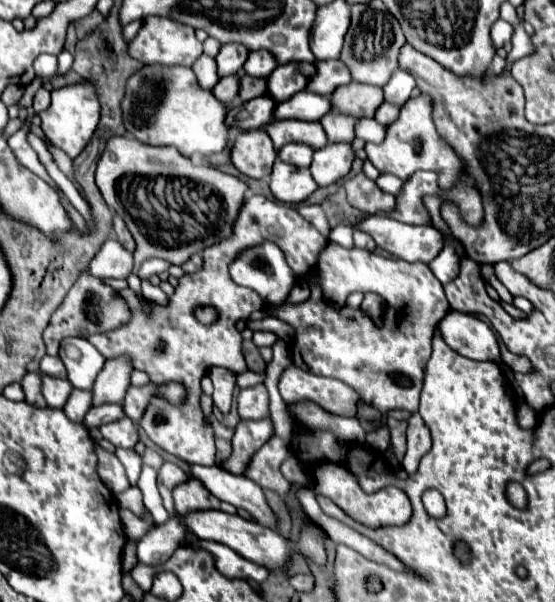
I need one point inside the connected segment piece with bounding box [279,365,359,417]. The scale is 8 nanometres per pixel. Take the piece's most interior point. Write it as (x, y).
(295, 384)

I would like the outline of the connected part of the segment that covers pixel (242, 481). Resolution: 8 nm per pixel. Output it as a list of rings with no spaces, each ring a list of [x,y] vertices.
[[[191,465],[191,469],[193,469],[193,477],[201,479],[215,497],[219,497],[221,501],[227,501],[235,507],[243,507],[245,511],[251,513],[251,517],[257,523],[277,529],[279,519],[273,513],[273,509],[269,507],[269,503],[263,495],[263,489],[257,483],[253,483],[247,477],[231,475],[217,465],[211,465],[211,467]]]

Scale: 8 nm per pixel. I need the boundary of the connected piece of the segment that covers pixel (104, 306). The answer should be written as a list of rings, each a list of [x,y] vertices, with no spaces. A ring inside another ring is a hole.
[[[85,269],[77,283],[71,287],[71,291],[67,293],[67,299],[61,303],[59,311],[55,311],[55,315],[51,317],[49,327],[43,333],[45,345],[47,345],[47,353],[49,355],[57,355],[59,353],[59,345],[65,337],[91,337],[97,333],[107,333],[113,331],[121,325],[125,325],[131,319],[131,309],[127,305],[127,301],[109,285],[105,285],[103,279],[93,277],[89,269]]]

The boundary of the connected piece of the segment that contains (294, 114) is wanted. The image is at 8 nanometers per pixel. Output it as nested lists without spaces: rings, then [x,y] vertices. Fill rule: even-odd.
[[[299,91],[291,99],[279,103],[273,111],[273,119],[285,121],[285,119],[299,119],[299,121],[319,121],[325,113],[329,113],[329,99],[309,93],[309,91]]]

